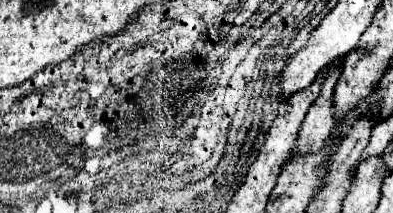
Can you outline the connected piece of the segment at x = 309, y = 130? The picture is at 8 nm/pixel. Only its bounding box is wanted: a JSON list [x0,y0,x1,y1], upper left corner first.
[291,71,339,159]

